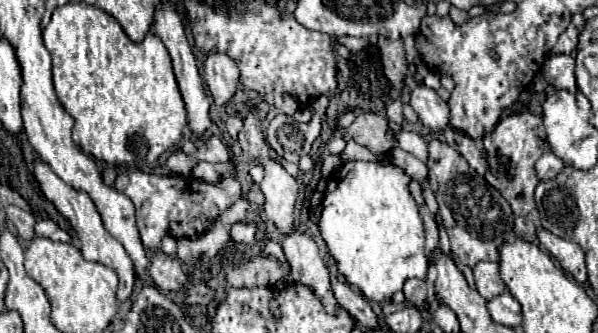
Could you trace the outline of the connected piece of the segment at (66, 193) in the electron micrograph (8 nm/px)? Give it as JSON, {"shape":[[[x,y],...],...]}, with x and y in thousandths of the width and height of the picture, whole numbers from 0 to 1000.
{"shape":[[[67,471],[57,477],[57,526],[60,526],[60,544],[67,550],[67,568],[70,580],[77,586],[77,598],[84,610],[90,610],[90,622],[120,670],[124,694],[130,700],[134,712],[134,730],[137,730],[137,766],[147,778],[147,784],[161,784],[161,790],[171,790],[171,796],[181,796],[187,802],[194,820],[197,820],[197,838],[201,838],[201,862],[197,862],[197,904],[211,904],[217,886],[221,886],[221,868],[224,868],[224,850],[227,850],[227,820],[224,820],[224,796],[221,796],[221,778],[214,772],[211,748],[204,742],[204,730],[197,718],[191,718],[174,670],[171,670],[171,652],[157,616],[157,604],[147,592],[147,580],[137,580],[130,568],[124,568],[120,556],[107,550],[87,508],[77,483],[70,483]]]}

